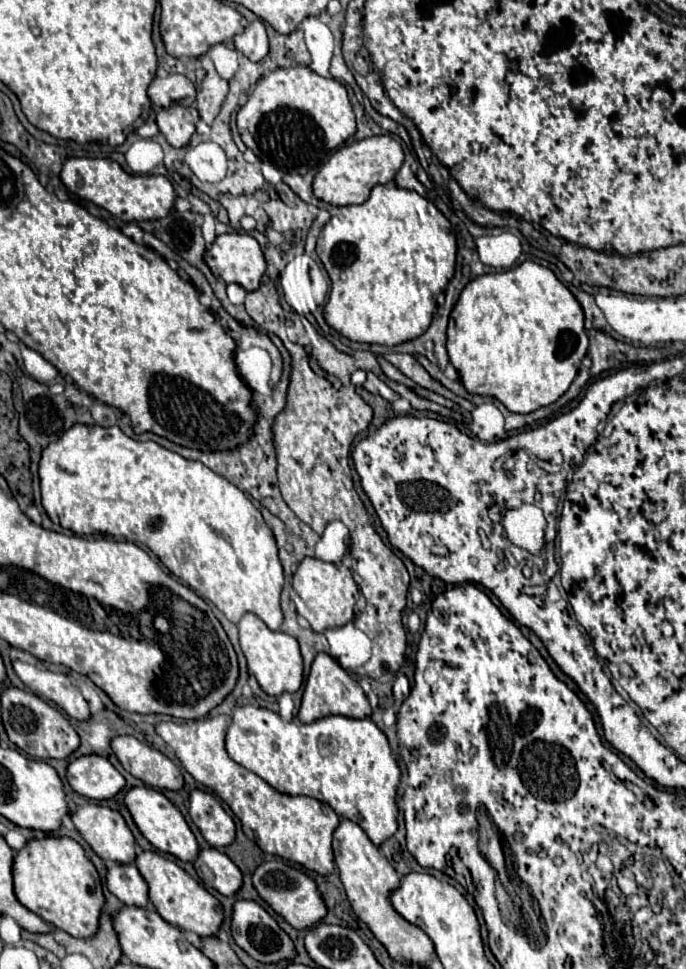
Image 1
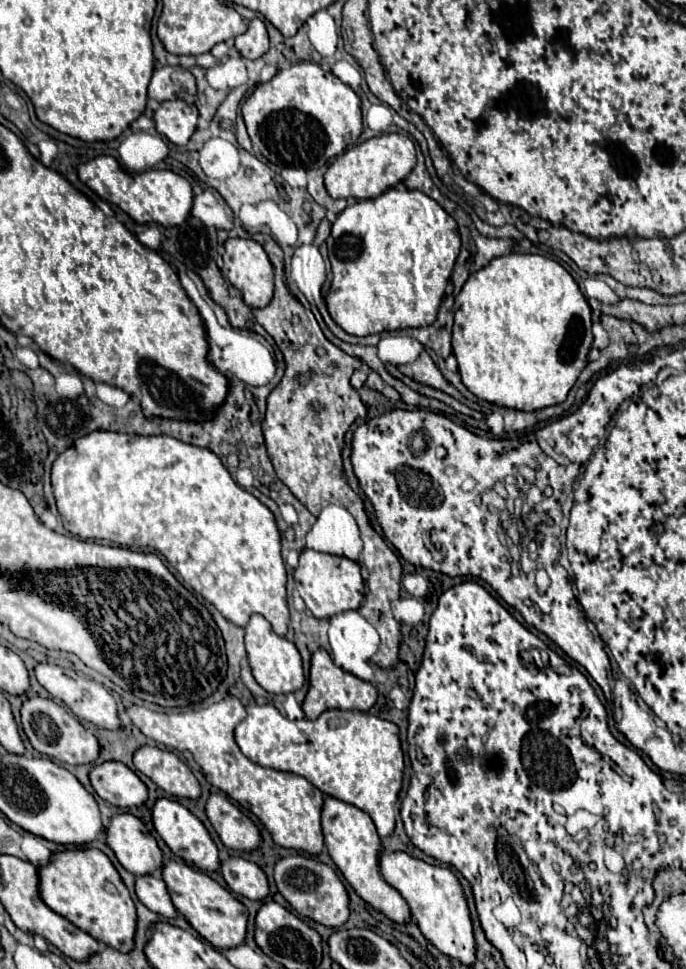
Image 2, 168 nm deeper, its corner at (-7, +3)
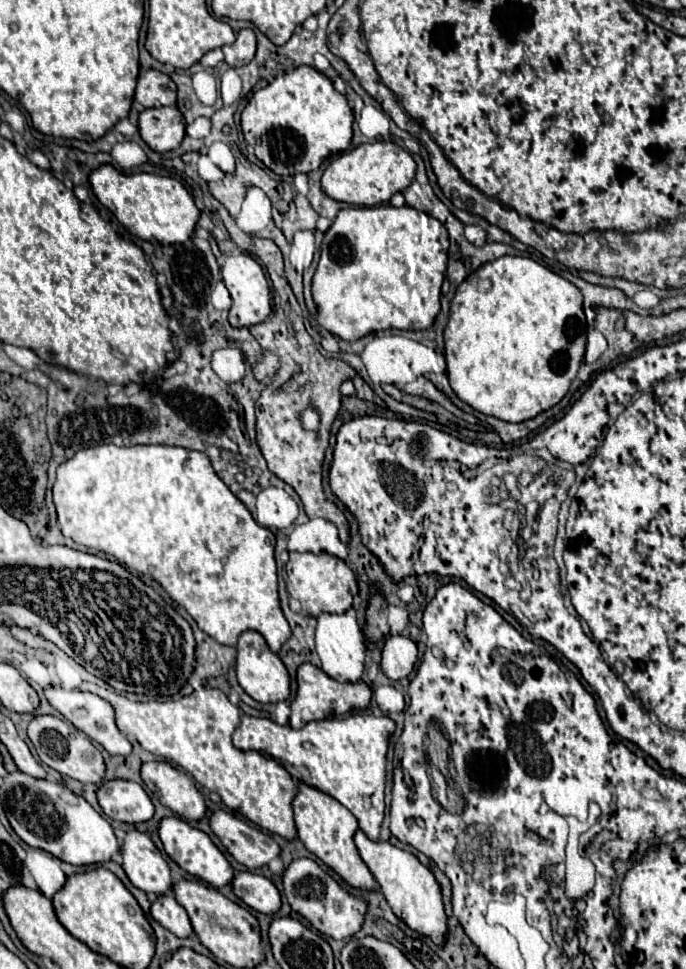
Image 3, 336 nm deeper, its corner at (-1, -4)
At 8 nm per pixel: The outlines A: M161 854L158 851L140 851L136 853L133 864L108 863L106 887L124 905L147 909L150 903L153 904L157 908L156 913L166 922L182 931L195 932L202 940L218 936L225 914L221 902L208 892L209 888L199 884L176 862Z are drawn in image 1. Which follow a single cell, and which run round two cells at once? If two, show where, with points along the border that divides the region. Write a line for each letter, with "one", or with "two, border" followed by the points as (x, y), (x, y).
A: two, border (134, 863), (147, 884), (150, 902)

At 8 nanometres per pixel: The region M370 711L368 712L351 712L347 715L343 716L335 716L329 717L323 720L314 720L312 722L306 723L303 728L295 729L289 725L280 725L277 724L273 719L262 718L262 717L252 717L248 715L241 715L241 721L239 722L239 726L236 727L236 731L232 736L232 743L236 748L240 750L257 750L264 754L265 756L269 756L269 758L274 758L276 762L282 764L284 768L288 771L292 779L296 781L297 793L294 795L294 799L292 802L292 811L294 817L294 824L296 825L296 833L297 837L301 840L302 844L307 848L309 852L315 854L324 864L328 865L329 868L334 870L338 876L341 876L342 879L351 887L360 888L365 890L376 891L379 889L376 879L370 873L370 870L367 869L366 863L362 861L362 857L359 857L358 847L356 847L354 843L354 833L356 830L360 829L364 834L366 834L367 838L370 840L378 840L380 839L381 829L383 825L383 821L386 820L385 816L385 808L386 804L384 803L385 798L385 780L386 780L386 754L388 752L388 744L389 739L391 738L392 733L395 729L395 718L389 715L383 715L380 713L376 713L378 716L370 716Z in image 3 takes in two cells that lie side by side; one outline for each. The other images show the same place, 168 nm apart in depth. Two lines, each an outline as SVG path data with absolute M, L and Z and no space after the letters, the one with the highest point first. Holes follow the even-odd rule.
M351 712L343 716L329 717L323 720L314 720L306 723L303 728L295 729L289 725L277 724L273 719L241 715L239 726L232 736L232 743L240 750L257 750L274 758L288 771L292 779L304 782L308 786L318 788L332 798L338 800L354 814L358 827L370 840L380 839L383 821L386 820L384 803L386 780L386 754L388 752L389 739L395 729L395 718L389 715L376 713L378 716L370 716L368 712Z
M296 781L296 787L297 793L292 802L292 811L297 837L302 844L338 876L341 876L350 887L371 891L379 889L376 879L367 869L362 857L359 857L358 847L354 843L354 833L359 829L354 814L330 794L318 788L300 781Z

